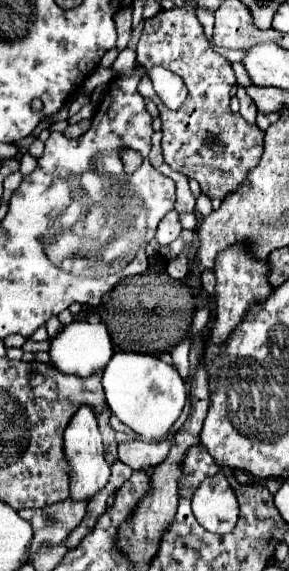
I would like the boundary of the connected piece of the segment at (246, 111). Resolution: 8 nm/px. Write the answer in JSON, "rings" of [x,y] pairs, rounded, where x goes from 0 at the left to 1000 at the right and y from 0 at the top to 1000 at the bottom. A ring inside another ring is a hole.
{"rings":[[[827,151],[820,154],[820,172],[827,172],[827,182],[834,182],[834,203],[855,210],[855,214],[882,214],[882,200],[889,200],[889,189],[882,189],[882,179],[848,165],[848,151]]]}

